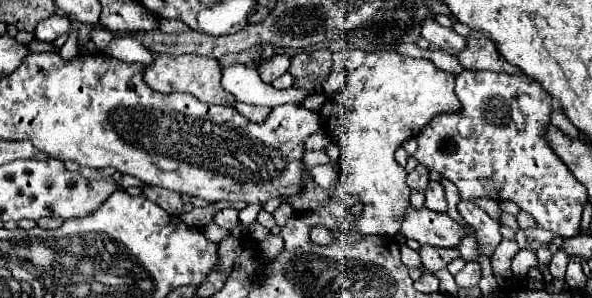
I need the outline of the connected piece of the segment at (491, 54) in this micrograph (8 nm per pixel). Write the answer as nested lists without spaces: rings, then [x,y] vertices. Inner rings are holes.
[[[471,31],[471,35],[467,37],[467,49],[463,53],[459,53],[457,59],[465,69],[473,69],[473,71],[495,71],[495,73],[507,73],[507,75],[523,75],[519,69],[515,69],[511,63],[507,63],[501,57],[497,43],[479,31]]]

